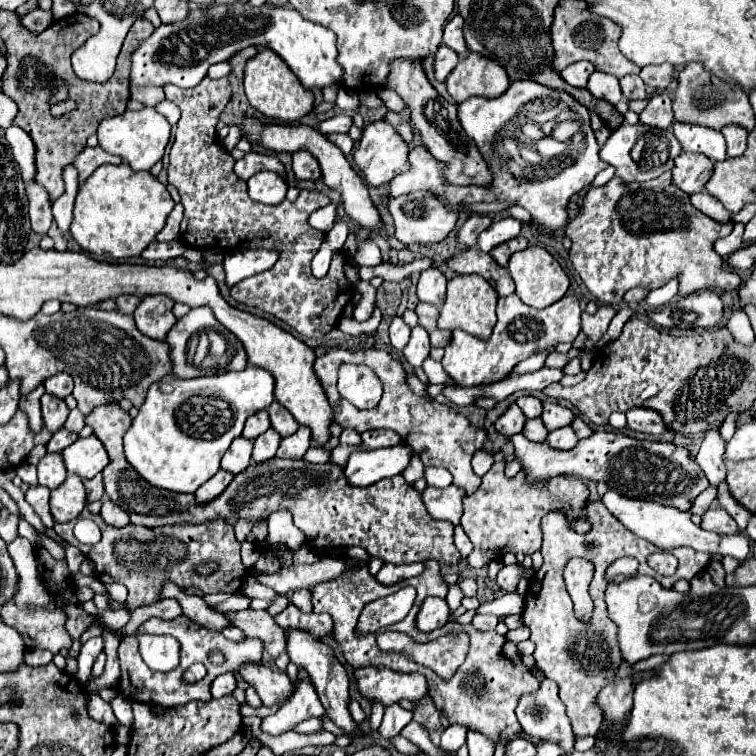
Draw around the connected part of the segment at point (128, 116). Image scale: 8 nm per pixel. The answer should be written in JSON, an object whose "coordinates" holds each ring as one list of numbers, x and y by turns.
{"coordinates":[[142,108,140,112,126,110,120,116,102,120,98,126,100,148,104,148,108,154,120,156,134,172,150,170,158,160,162,160,168,140,170,140,170,122,154,108]]}

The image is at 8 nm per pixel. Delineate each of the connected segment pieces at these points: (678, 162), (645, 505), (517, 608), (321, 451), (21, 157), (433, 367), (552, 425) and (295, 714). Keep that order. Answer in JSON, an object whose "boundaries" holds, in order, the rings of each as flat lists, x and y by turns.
{"boundaries":[[[678,154,674,160,674,184,684,190,686,194,696,194,702,192,706,182,712,176,714,162,706,158,704,154]],[[709,486,696,499,692,508,688,511,676,510,676,508,668,508,662,506,658,502,648,502,648,500,630,500,624,498,622,494,616,494,616,490,608,490,602,496,602,504,628,528,632,530,636,536,646,538,648,542,652,542,654,546,662,548,662,550,670,550,670,548,678,548,678,546,690,546,698,552,706,552,706,554,722,554,722,556,732,556,736,560,746,560,748,558,748,538,738,532,732,536,718,536,712,532,702,530,700,526,696,526,691,520,694,513,704,513,717,497,717,487]],[[506,593,505,595,494,599,492,602,487,602,479,606,476,614,491,613,497,617,501,615,521,615,524,611,526,601,521,596,515,593]],[[326,446,310,448,310,450,304,454,304,460,312,462,312,464,324,464,324,462,330,462,330,450,326,450]],[[10,126,6,130,6,140,12,148,14,160,18,162,18,166,22,170,22,179,24,181,33,180,36,176,36,172,34,172,36,149,31,137,20,126]],[[432,358,426,360,426,364,422,366,422,370,426,372,430,384,454,384,454,380,448,378,448,374,444,372,442,364,440,364,440,362,434,362]],[[546,400,544,402,544,412,542,412,540,418,542,418,542,422,548,430,556,430,556,428,562,428,562,426,568,426,572,422,574,414,568,408]],[[304,678,304,682,298,684,296,694,292,694,292,698,284,706,280,706,278,712,262,720,260,730,270,736,280,736,294,730,296,724,312,716,324,716,324,708,320,706,318,694,316,690,312,690,312,684]]]}

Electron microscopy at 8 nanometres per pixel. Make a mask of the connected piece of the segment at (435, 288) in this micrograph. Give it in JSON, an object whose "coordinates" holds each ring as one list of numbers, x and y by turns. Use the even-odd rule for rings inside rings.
{"coordinates":[[428,268,420,272,416,288,420,302,436,302,436,306,442,306,446,298,446,276,438,268]]}

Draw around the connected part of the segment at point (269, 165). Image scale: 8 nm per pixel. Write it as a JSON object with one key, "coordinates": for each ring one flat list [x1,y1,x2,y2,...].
{"coordinates":[[250,152,246,154,242,160,236,162,234,166,234,172,240,180,248,180,252,178,254,174,262,172,262,170,272,170,276,174,280,174,280,178,286,180,286,170,284,170,284,164,276,158,276,156,264,156,264,154,258,154,258,152]]}

